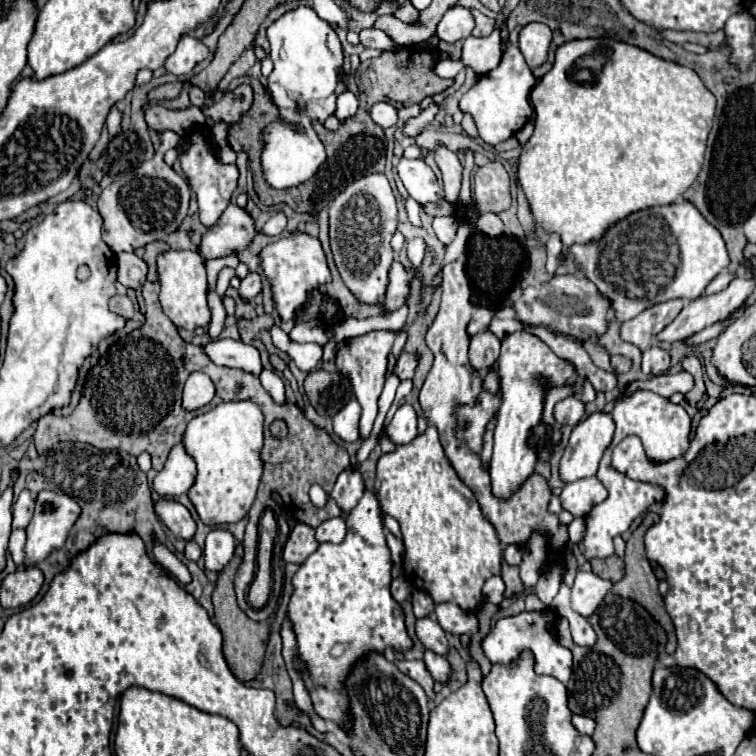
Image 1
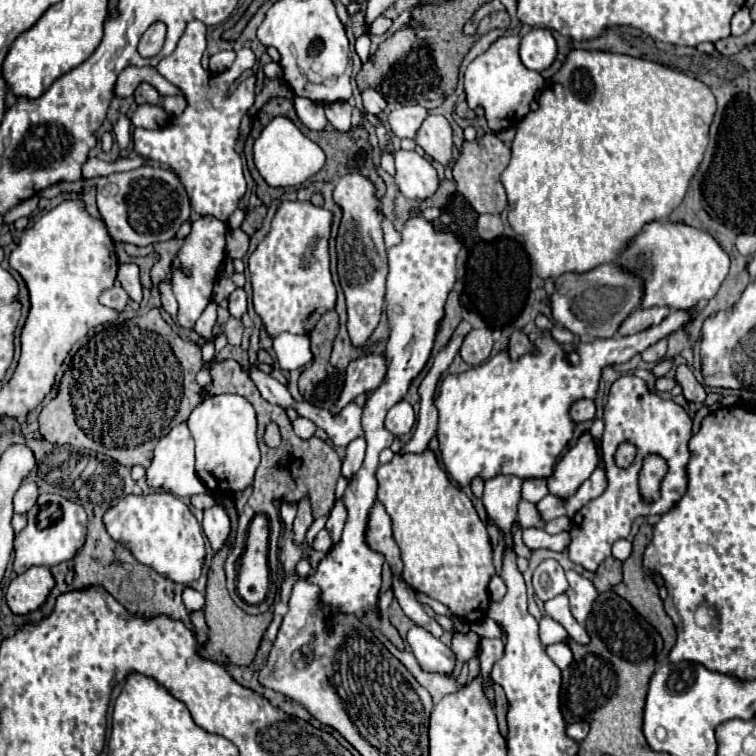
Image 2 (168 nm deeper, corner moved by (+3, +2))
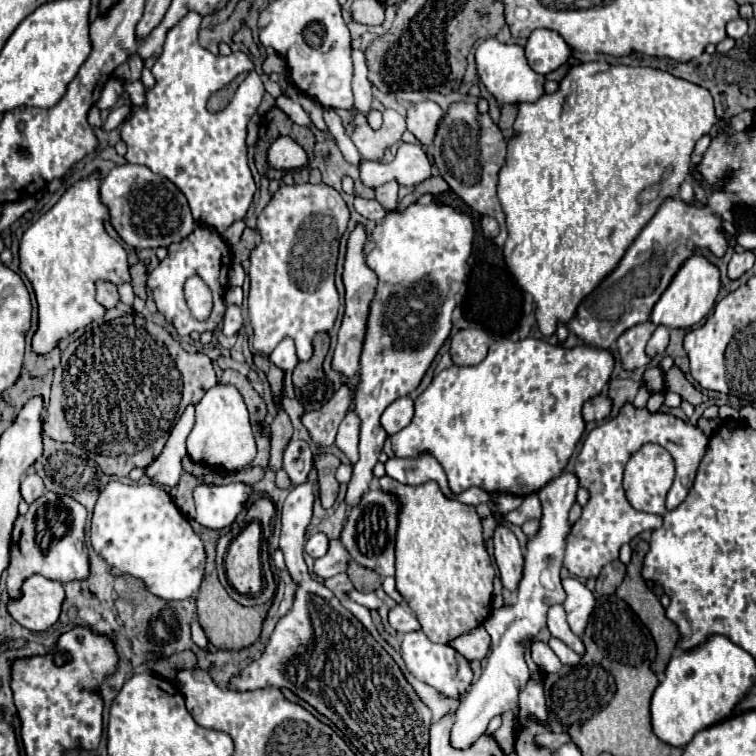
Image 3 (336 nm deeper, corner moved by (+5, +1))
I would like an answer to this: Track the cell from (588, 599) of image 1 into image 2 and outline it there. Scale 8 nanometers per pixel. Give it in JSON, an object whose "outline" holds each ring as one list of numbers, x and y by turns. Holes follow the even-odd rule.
{"outline":[[567,570,565,576,567,576,567,582,569,582,567,598,571,602,571,614,579,624,585,624,585,620,591,612,591,606,597,598,597,590,595,590,591,580,583,578,575,570]]}

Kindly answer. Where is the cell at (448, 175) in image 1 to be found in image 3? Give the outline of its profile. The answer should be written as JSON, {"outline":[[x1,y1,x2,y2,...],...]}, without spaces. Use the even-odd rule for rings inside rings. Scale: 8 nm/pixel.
{"outline":[[421,101,407,109,407,129,417,137,417,141,425,147,433,147,435,125,439,125,439,117,443,117,443,109,433,101]]}

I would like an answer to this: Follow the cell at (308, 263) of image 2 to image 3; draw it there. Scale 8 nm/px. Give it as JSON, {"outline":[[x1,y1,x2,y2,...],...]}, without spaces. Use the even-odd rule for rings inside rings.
{"outline":[[281,185,279,191,271,197,269,205,257,219,257,229,261,233,261,243,251,251,251,267,249,267,249,321,255,331,253,347,263,355,269,355,283,337,295,339,297,357,307,361,311,357,311,339,321,331,331,331,337,319,339,295,335,289,335,263,339,255,339,239,347,229,349,209,341,195,321,185]]}

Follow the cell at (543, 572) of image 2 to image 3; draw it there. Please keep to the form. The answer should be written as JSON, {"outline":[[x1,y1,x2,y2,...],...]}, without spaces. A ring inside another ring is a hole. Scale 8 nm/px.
{"outline":[[561,473,551,479,543,489,537,491,543,505,541,529,535,537,529,539,525,549,525,569,523,579,517,587,517,601,503,609,493,609,487,621,483,623,485,631,491,635,491,655,481,677,465,693,459,709,455,711,455,723,451,729,451,745,457,749,467,749,489,725,495,715,503,715,517,705,517,695,529,681,529,669,523,659,527,639,533,639,539,629,545,625,547,609,555,603,565,601,565,591,561,587,561,561,565,553,565,537,571,529,567,513,575,503,575,493,579,489,579,479,575,473]]}

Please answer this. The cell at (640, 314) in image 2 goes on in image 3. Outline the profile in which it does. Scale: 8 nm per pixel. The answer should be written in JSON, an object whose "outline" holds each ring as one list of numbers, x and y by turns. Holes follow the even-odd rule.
{"outline":[[645,321,643,325,635,325,627,329,627,333,623,333,617,339,617,347,623,357,625,369,635,369,635,367,651,363,651,359,645,355,645,345,651,339,653,331,655,331,655,325,651,321]]}

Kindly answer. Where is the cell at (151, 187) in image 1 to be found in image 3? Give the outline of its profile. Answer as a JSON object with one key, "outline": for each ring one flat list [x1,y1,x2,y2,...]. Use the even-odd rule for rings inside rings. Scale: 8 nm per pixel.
{"outline":[[119,165,113,167,101,181,101,201,109,209,109,219,119,237,135,247,169,247,181,241,195,229,185,195,165,177,155,175,143,165]]}

